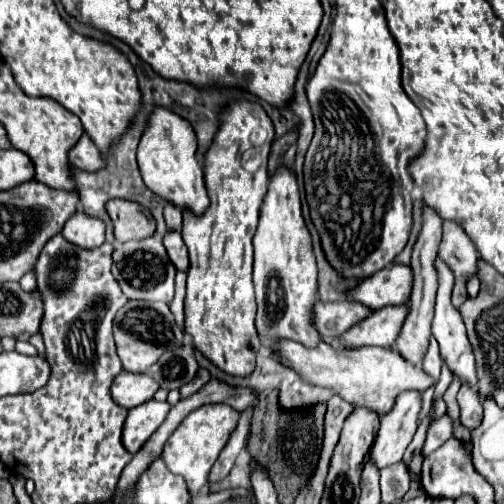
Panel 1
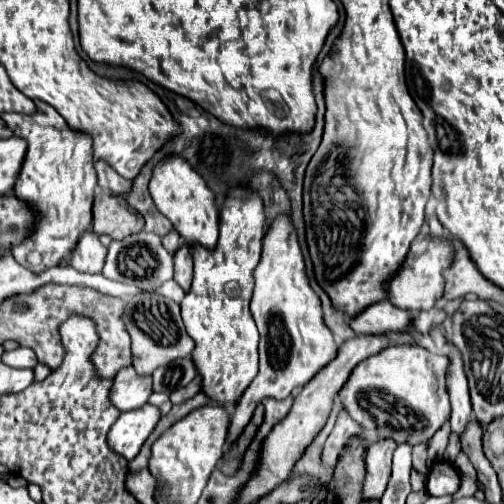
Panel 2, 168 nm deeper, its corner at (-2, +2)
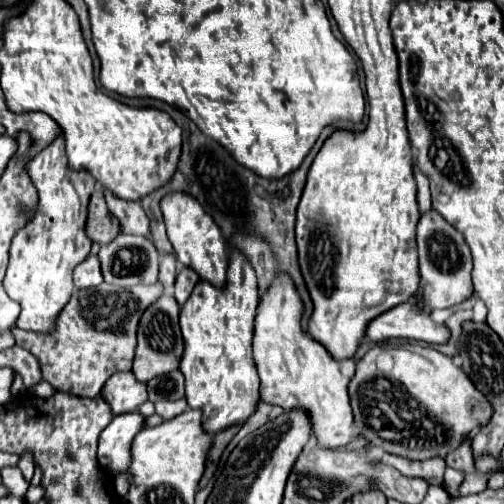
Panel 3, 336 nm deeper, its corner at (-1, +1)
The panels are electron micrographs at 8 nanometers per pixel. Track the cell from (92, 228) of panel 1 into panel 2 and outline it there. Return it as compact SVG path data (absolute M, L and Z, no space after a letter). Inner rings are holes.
M88 232L84 238L80 238L80 246L76 246L76 254L72 254L72 268L78 272L88 272L88 274L98 274L102 272L106 258L106 248L98 242L98 238Z

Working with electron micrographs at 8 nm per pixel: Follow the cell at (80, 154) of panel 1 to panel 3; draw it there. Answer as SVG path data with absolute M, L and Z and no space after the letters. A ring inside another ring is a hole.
M103 189L105 201L109 205L109 211L121 221L121 231L131 235L149 235L149 219L141 207L141 203L135 201L123 201L115 199L111 191Z

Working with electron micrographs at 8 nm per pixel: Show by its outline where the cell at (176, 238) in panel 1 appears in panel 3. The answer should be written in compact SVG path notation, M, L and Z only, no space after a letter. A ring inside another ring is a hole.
M185 267L185 269L181 269L177 273L173 295L175 295L175 299L177 299L179 305L183 305L187 301L187 297L191 295L191 291L193 291L193 287L195 287L197 281L199 281L199 275L193 269L189 269L189 267Z

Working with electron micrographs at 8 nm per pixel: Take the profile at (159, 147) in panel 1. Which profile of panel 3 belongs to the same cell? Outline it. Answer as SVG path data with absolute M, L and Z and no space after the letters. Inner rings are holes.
M173 191L161 199L161 211L167 225L167 235L173 245L173 251L181 265L195 267L201 279L215 283L217 287L225 283L225 271L227 271L227 243L221 237L219 227L213 223L213 219L203 211L203 205L185 191Z

